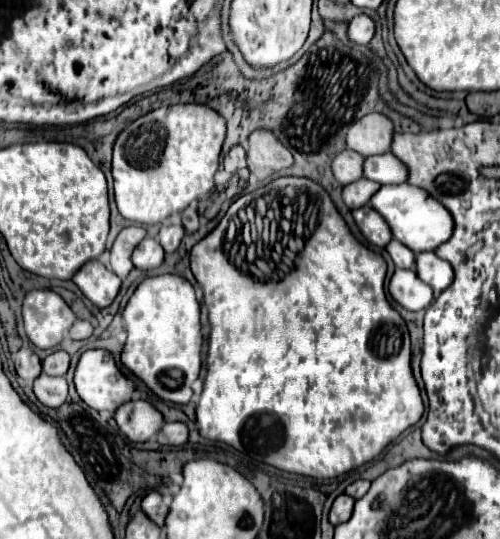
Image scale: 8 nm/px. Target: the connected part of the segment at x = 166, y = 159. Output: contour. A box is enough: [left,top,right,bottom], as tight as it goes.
[113,104,225,224]

